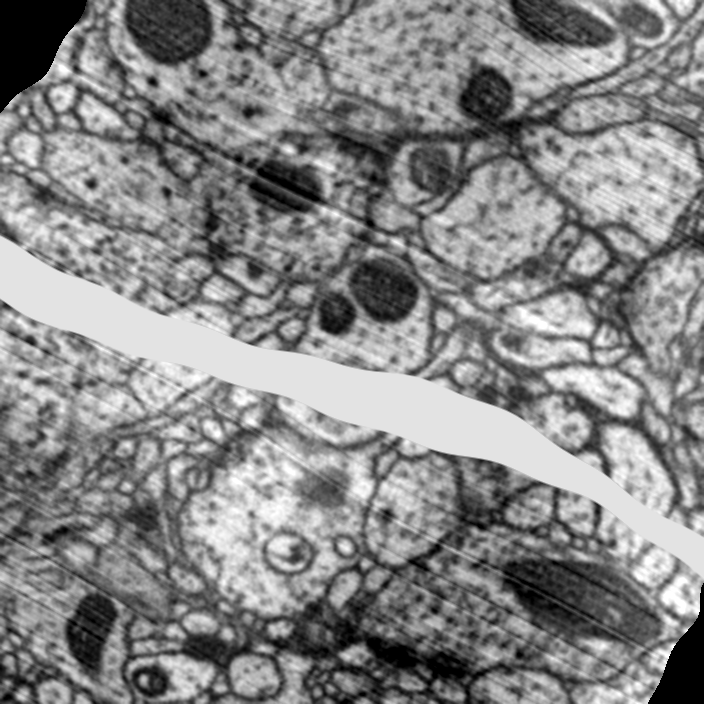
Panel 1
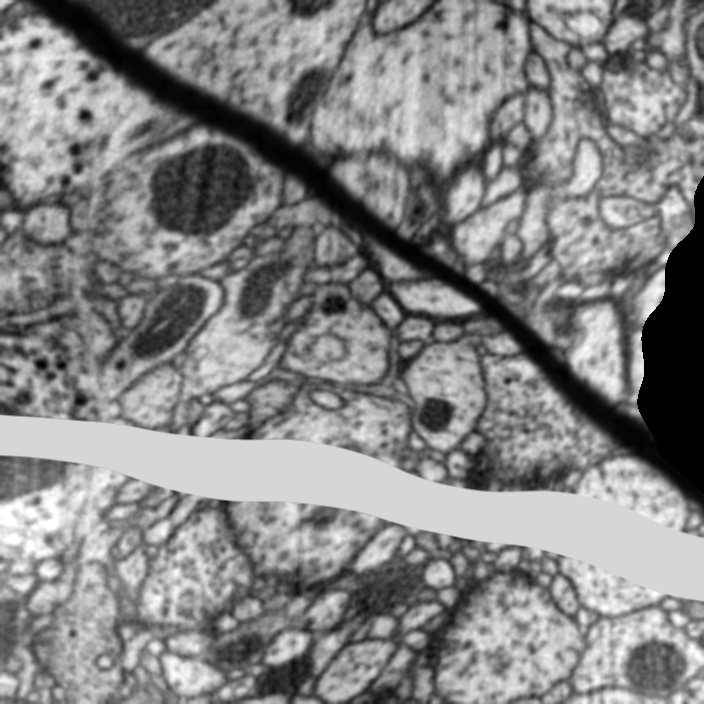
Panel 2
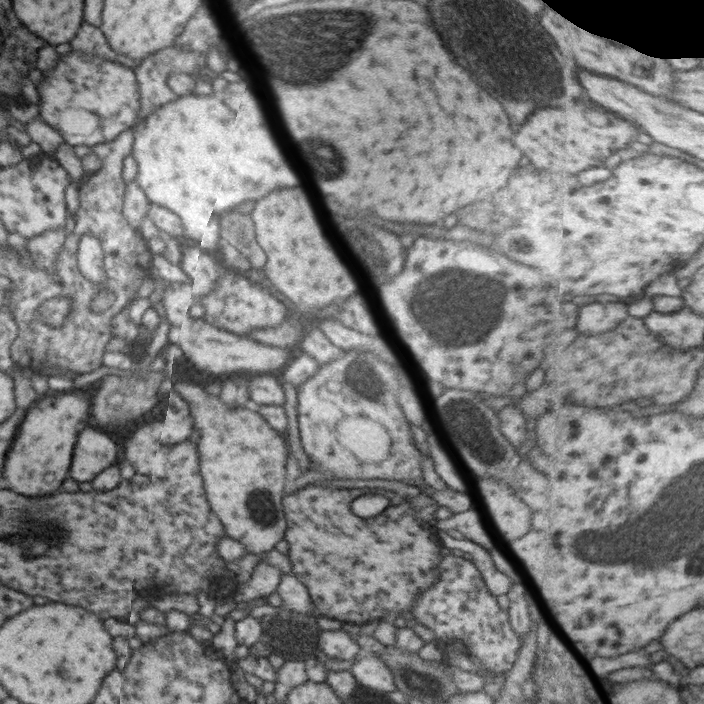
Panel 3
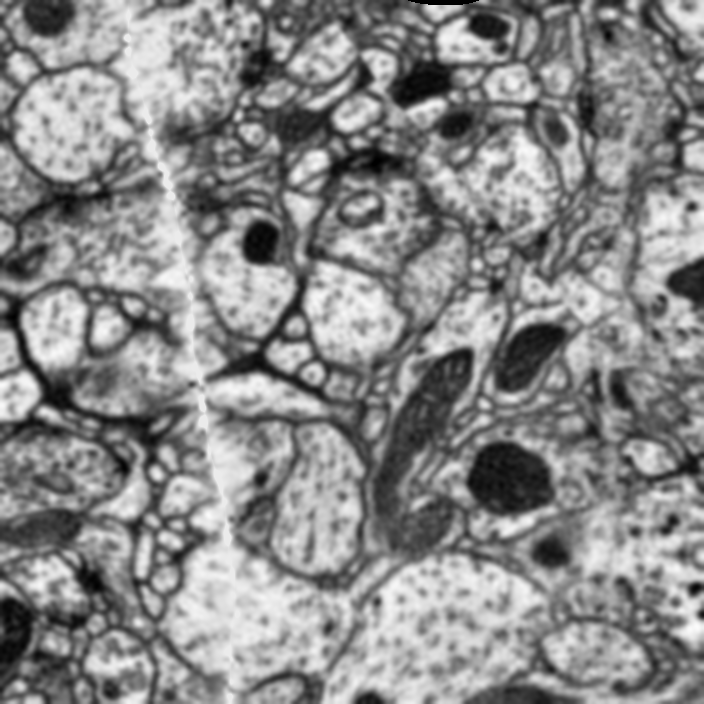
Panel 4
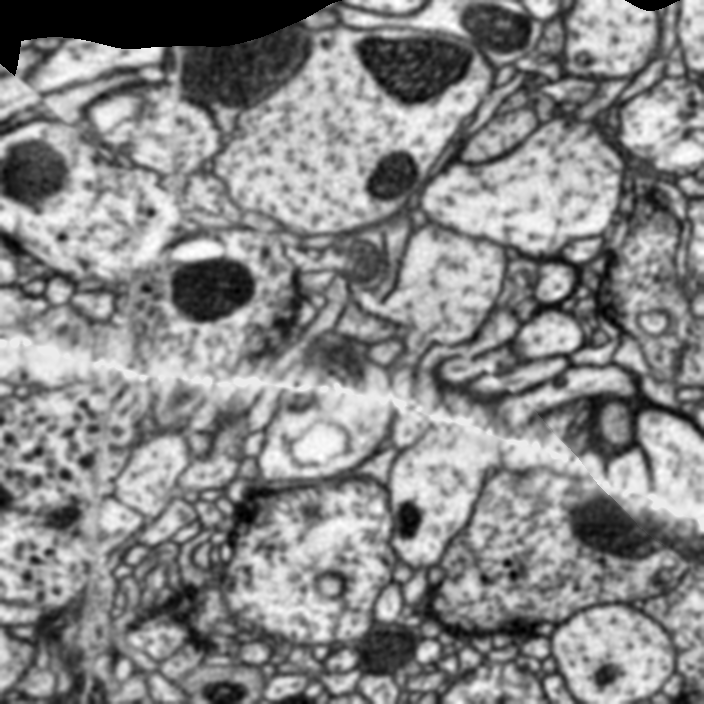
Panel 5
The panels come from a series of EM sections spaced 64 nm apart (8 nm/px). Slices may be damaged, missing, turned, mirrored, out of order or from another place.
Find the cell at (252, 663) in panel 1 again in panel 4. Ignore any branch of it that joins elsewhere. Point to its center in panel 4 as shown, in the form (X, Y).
(324, 57)

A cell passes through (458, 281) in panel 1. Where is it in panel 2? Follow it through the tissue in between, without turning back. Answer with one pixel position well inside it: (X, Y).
(330, 246)

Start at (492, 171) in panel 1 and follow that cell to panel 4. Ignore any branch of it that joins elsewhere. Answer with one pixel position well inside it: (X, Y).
(319, 516)

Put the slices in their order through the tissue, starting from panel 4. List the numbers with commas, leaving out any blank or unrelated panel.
4, 2, 3, 5, 1

